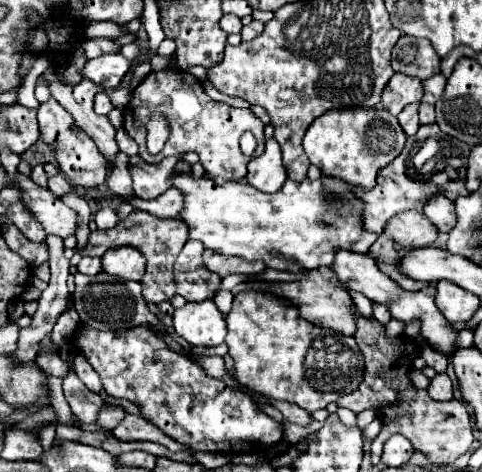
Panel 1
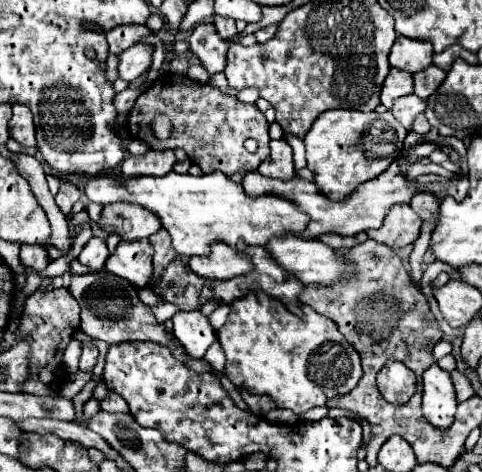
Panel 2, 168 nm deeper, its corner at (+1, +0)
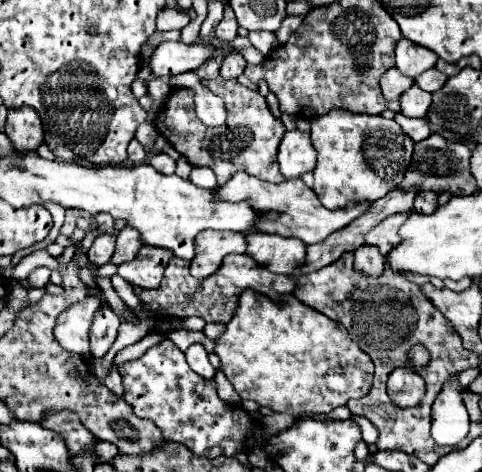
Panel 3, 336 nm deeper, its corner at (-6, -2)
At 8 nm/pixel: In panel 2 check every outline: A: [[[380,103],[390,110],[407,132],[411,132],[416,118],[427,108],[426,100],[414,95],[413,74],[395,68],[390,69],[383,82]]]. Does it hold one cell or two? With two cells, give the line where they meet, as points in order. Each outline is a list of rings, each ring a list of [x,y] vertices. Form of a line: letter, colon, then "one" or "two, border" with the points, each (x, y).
A: two, border (413, 94), (398, 97), (393, 102), (391, 109)

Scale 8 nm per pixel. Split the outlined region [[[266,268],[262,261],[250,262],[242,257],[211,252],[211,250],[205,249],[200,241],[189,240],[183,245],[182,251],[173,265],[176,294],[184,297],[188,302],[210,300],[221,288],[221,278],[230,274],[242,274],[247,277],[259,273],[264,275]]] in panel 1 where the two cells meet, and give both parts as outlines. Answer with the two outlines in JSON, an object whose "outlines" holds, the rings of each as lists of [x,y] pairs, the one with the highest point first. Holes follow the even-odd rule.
{"outlines":[[[[189,240],[173,265],[176,294],[188,302],[210,300],[221,288],[221,277],[202,265],[204,252],[200,241]]],[[[205,249],[202,255],[202,265],[211,273],[216,273],[221,278],[230,274],[242,274],[243,276],[254,276],[264,272],[267,267],[263,265],[262,261],[250,262],[242,257],[227,256],[220,253],[211,252]]]]}

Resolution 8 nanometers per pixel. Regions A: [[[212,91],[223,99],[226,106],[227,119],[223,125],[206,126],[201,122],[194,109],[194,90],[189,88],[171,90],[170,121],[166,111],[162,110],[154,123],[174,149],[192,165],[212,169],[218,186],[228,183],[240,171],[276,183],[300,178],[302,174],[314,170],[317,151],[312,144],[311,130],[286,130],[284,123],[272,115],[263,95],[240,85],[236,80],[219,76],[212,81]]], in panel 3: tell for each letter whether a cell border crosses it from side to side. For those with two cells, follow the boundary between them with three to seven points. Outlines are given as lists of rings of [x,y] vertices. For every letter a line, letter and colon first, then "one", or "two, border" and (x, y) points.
A: two, border (287, 130), (279, 143), (276, 160), (281, 175), (285, 179)

